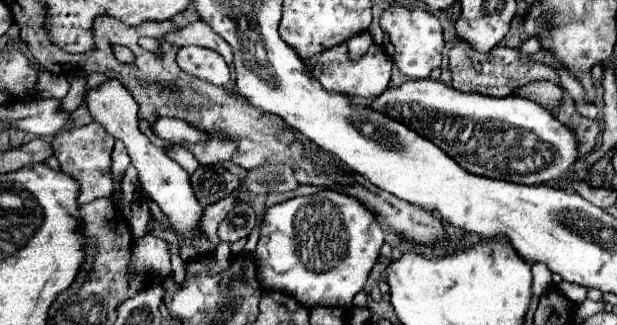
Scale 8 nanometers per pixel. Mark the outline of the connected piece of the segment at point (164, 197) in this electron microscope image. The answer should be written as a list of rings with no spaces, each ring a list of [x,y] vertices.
[[[111,79],[111,83],[101,83],[97,87],[91,87],[87,91],[85,105],[89,107],[89,113],[91,113],[93,121],[101,123],[115,139],[121,139],[125,143],[127,153],[129,153],[133,165],[139,171],[141,187],[161,207],[161,211],[169,217],[169,221],[175,227],[177,235],[183,235],[183,237],[195,241],[199,253],[211,253],[213,251],[211,245],[201,237],[199,227],[197,227],[197,223],[199,223],[199,219],[203,215],[203,207],[195,199],[189,173],[177,161],[173,161],[165,153],[165,149],[155,147],[149,141],[149,137],[139,129],[139,117],[137,117],[139,107],[137,107],[135,99],[131,97],[131,93],[127,91],[127,87],[119,79]]]

